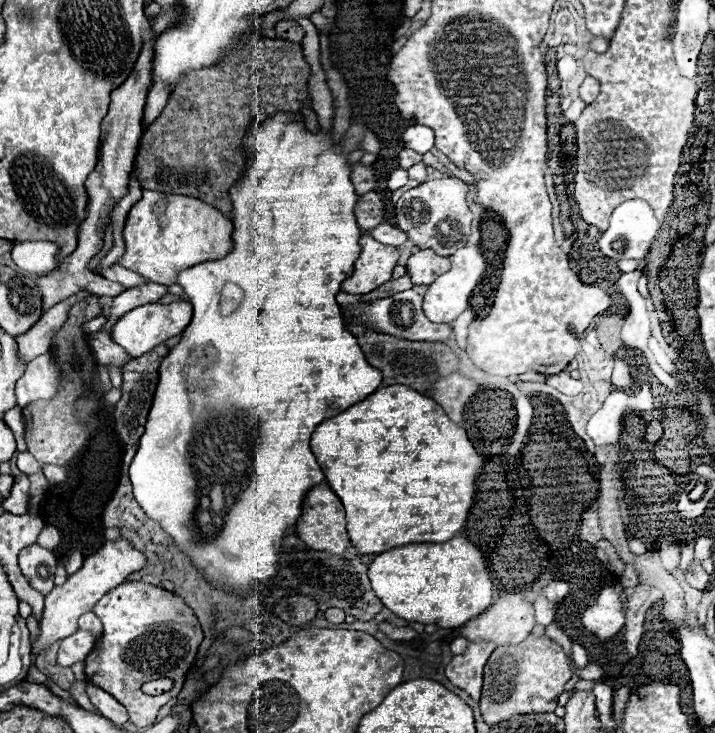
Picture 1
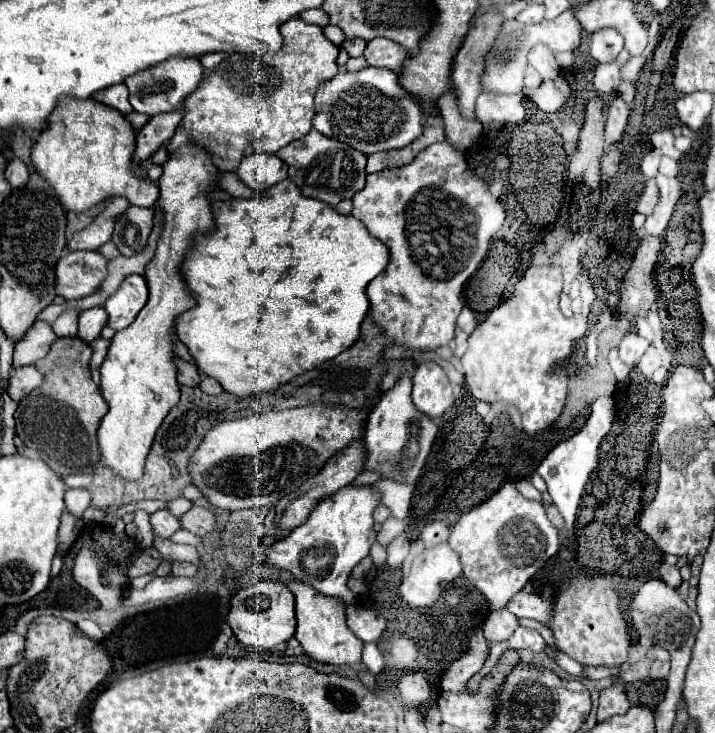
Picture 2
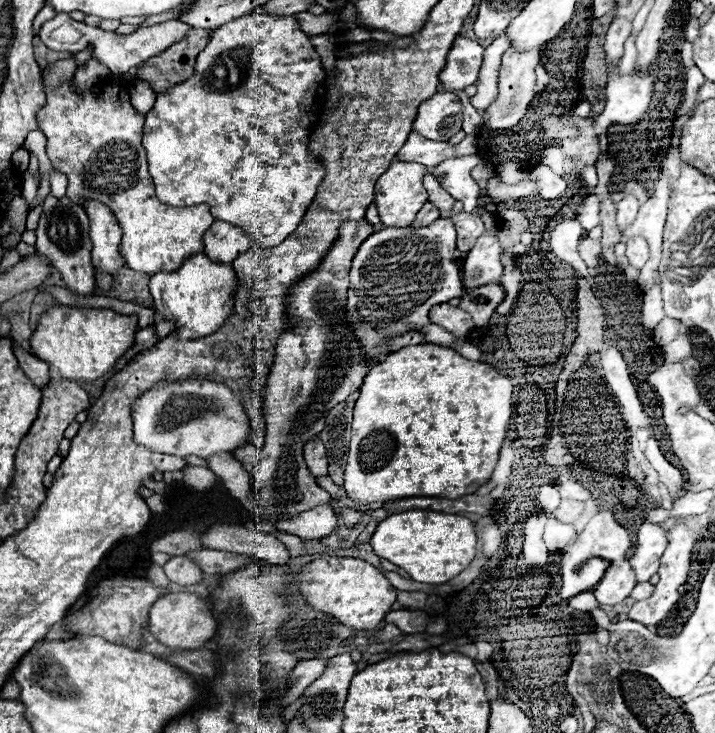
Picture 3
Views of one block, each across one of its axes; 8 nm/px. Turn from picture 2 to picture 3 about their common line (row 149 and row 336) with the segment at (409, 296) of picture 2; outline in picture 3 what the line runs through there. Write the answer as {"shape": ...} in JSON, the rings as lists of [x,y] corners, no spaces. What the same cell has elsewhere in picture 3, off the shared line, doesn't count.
{"shape":[[[430,324],[430,326],[422,328],[420,332],[426,336],[426,342],[430,342],[430,344],[440,344],[440,346],[446,346],[446,348],[454,348],[454,336],[446,330],[442,330],[436,324]]]}

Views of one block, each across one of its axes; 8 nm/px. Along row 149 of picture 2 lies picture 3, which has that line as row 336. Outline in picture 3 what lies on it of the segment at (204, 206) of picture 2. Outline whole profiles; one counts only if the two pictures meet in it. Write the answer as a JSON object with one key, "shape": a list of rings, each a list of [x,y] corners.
{"shape":[[[204,252],[186,258],[172,272],[156,272],[150,278],[150,294],[154,308],[164,320],[174,320],[180,338],[200,338],[216,332],[230,314],[234,270],[230,264],[212,262]]]}

